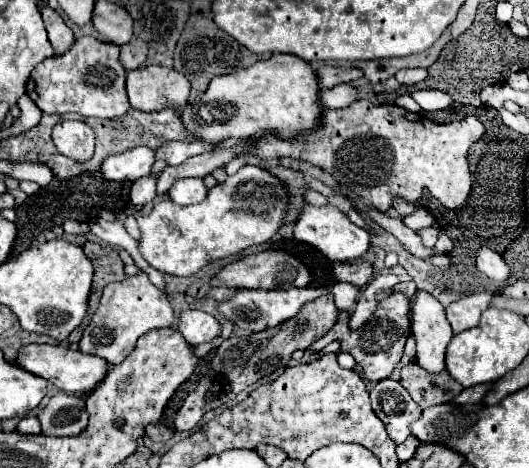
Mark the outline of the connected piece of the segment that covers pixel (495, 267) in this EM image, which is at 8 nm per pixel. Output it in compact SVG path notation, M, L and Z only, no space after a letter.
M479 247L475 253L477 267L493 281L505 281L509 277L509 267L499 253L489 247Z

